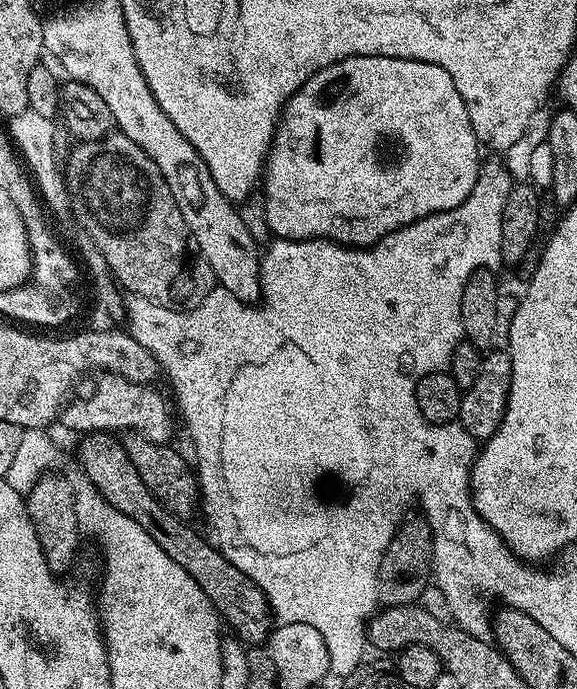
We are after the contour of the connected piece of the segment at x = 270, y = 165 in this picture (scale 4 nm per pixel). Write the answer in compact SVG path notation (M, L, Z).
M347 56L345 60L318 70L318 74L311 76L284 105L272 139L272 148L268 151L268 158L264 162L262 199L268 225L273 237L282 240L335 240L337 244L367 248L377 244L383 236L389 236L399 228L405 228L407 224L412 224L435 212L445 212L466 202L480 176L482 163L480 152L482 153L482 145L474 134L466 102L462 102L462 94L458 94L454 78L450 78L450 74L442 70L442 66L406 58Z

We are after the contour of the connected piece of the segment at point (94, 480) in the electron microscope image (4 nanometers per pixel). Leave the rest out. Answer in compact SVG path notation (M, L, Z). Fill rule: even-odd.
M90 432L79 437L80 440L80 468L84 471L83 479L114 506L126 518L134 518L194 582L198 582L200 589L210 598L217 613L222 617L223 623L233 628L239 639L248 646L267 645L272 634L274 621L272 621L272 608L270 597L242 570L238 570L225 558L215 543L207 544L191 527L191 523L179 520L170 514L146 490L146 482L138 478L138 470L134 470L134 462L126 454L123 443L110 432Z

